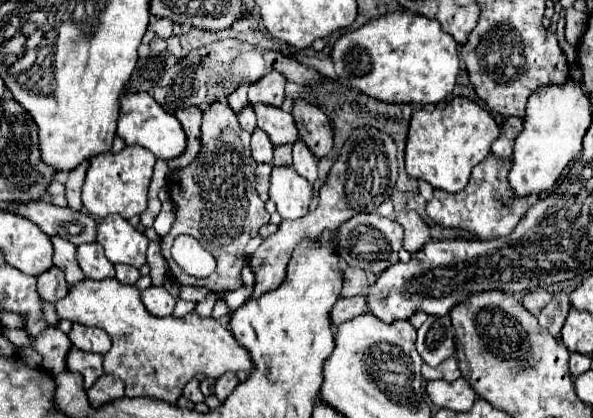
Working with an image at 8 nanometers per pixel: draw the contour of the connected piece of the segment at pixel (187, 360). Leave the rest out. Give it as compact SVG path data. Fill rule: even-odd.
M85 279L69 289L67 297L55 307L61 319L99 327L109 333L113 347L103 355L103 367L107 375L111 373L125 383L127 397L179 399L195 373L203 371L205 377L217 379L227 371L251 373L253 369L249 351L219 321L213 317L201 319L197 313L185 317L169 315L165 319L155 317L143 307L141 291L135 285L121 285L115 279Z

